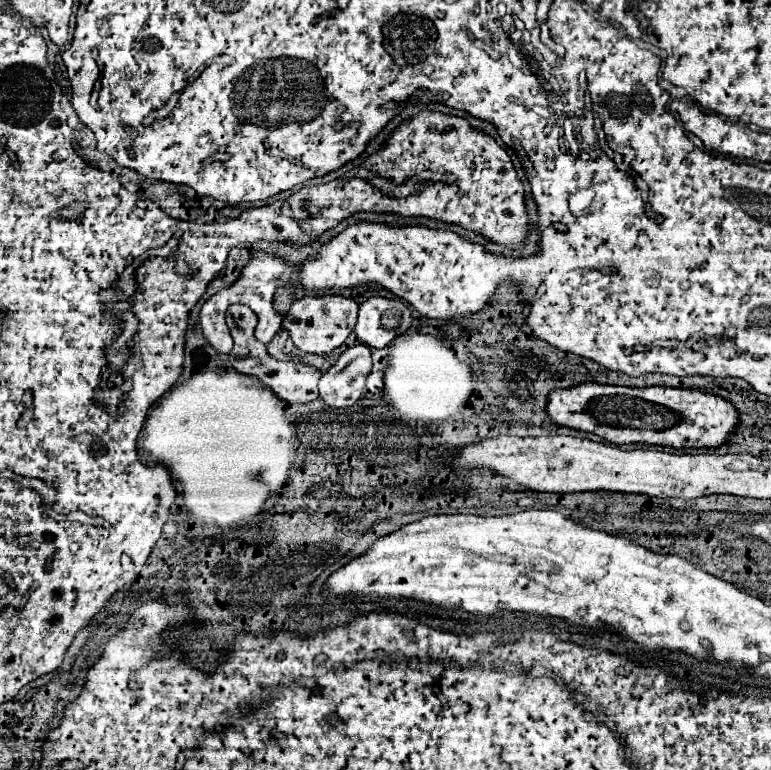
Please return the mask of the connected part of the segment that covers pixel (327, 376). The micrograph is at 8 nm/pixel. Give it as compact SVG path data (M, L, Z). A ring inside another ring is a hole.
M363 344L347 348L337 364L321 376L319 392L327 406L347 408L361 398L365 386L365 352L369 348Z

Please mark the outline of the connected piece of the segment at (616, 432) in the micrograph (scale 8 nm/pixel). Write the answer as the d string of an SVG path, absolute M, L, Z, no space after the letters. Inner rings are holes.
M595 382L551 392L547 414L559 426L597 434L615 446L641 442L669 448L719 448L729 442L729 436L739 424L737 408L729 400L711 392L667 386L625 388Z

